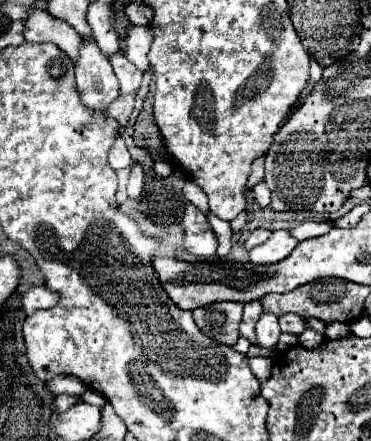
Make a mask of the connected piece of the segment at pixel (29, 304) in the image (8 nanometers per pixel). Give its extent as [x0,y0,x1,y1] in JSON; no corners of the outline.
[22,285,58,315]

